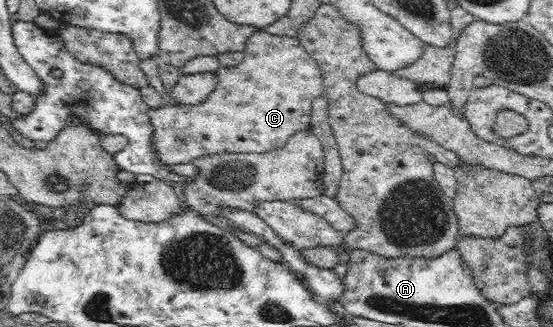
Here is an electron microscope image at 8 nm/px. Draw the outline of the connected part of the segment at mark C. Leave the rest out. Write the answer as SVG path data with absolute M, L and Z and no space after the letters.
M256 30L249 38L245 47L244 59L235 66L224 67L220 66L215 74L217 75L217 87L216 90L208 97L207 101L201 102L196 106L175 104L168 107L162 107L159 109L151 109L149 114L150 124L153 125L152 129L152 147L156 149L156 153L161 161L169 166L182 165L192 163L198 158L206 158L212 155L222 154L264 154L274 150L283 149L291 140L292 135L298 134L299 132L310 131L310 116L312 103L318 97L323 97L323 89L321 83L321 71L318 67L316 60L312 59L306 48L300 44L298 38L272 35L266 32L266 30Z

